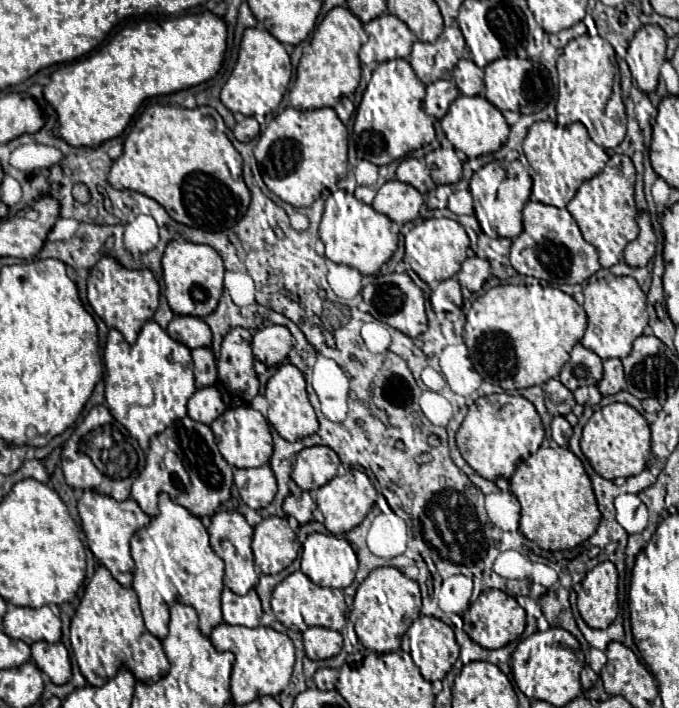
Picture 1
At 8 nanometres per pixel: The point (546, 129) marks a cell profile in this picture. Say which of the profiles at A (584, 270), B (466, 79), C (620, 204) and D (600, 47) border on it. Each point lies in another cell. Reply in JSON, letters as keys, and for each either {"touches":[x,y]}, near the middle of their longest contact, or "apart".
{"A":{"touches":[548,204]},"B":"apart","C":{"touches":[585,181]},"D":{"touches":[585,129]}}

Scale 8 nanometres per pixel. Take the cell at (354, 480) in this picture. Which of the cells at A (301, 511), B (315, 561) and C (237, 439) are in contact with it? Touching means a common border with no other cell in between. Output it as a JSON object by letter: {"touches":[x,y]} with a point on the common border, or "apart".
{"A":{"touches":[314,501]},"B":{"touches":[335,534]},"C":"apart"}

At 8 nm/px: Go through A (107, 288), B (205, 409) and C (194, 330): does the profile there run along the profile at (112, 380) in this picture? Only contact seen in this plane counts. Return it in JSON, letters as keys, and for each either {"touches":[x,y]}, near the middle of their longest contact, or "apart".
{"A":{"touches":[137,336]},"B":{"touches":[187,401]},"C":{"touches":[177,339]}}

